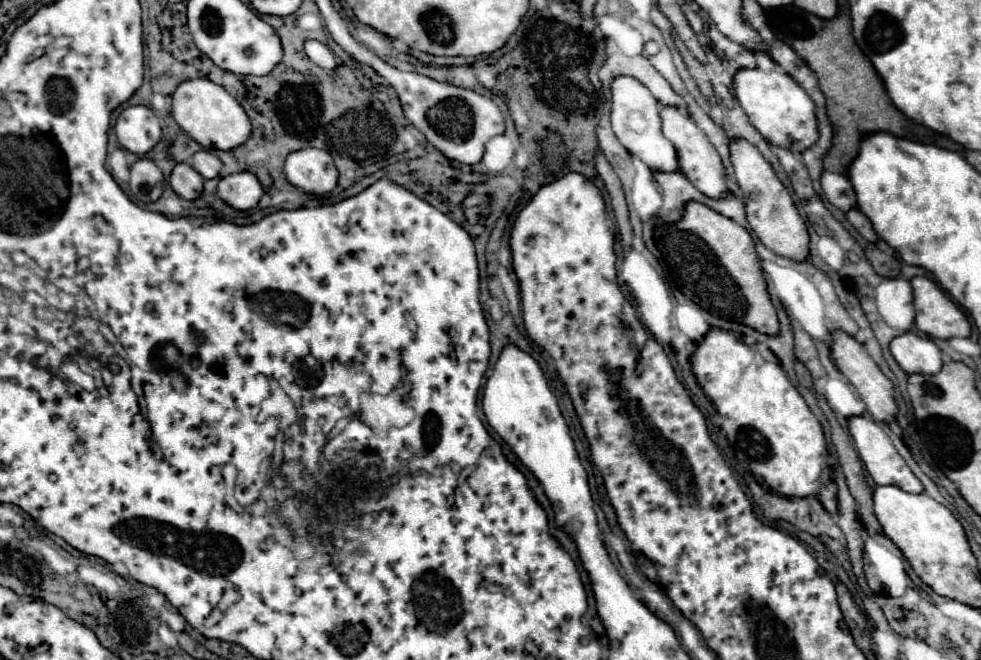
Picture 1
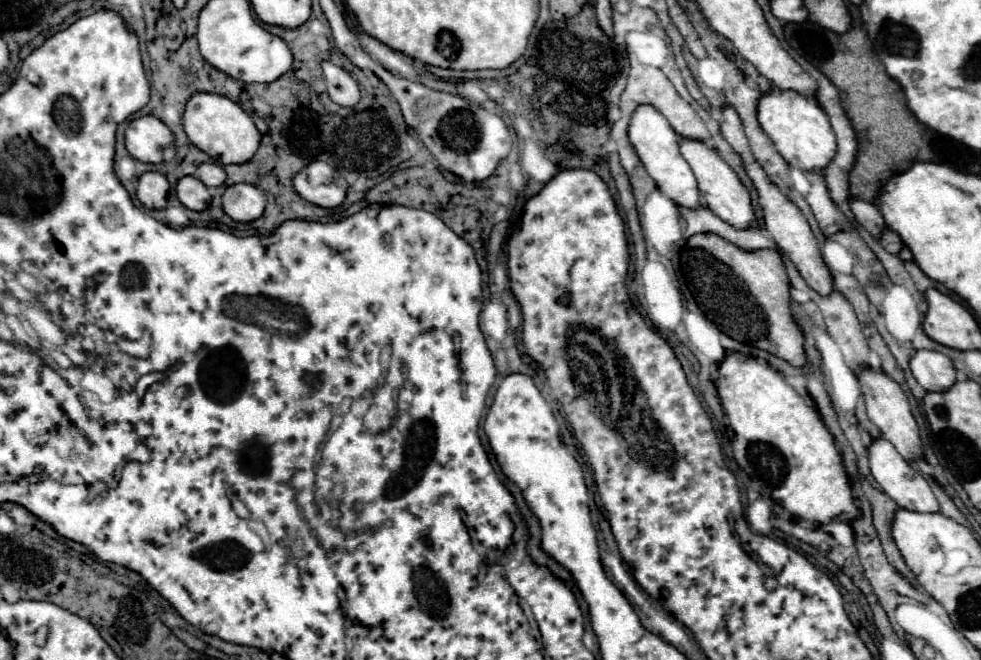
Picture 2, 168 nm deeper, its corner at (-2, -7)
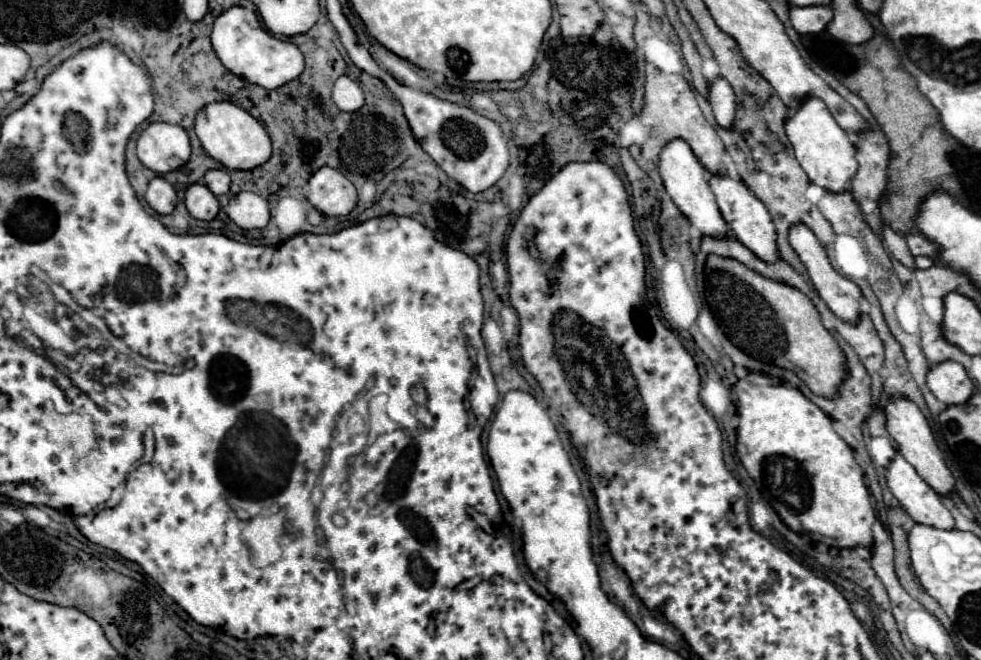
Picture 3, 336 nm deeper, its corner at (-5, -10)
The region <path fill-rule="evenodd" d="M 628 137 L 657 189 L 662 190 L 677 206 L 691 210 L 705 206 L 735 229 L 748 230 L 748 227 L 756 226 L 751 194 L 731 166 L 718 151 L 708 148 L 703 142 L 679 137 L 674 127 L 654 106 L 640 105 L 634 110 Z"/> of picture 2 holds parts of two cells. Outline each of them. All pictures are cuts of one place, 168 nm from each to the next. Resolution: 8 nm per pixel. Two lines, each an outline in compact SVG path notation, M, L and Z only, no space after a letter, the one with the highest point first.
M640 105L631 117L628 127L628 137L634 146L640 162L654 180L657 189L673 200L677 206L698 210L704 207L693 170L680 154L680 137L674 127L669 124L665 116L657 111L654 106Z
M680 137L680 154L693 170L693 175L695 175L702 196L702 203L707 209L735 229L748 230L748 227L756 226L756 214L753 204L751 204L752 198L749 190L742 184L739 176L732 170L731 166L721 158L718 151L708 148L698 140Z

